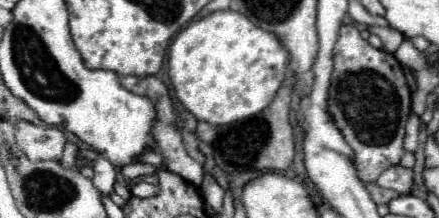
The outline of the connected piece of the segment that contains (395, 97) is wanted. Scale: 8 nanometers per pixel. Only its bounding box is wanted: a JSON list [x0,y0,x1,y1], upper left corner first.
[329,26,411,184]

